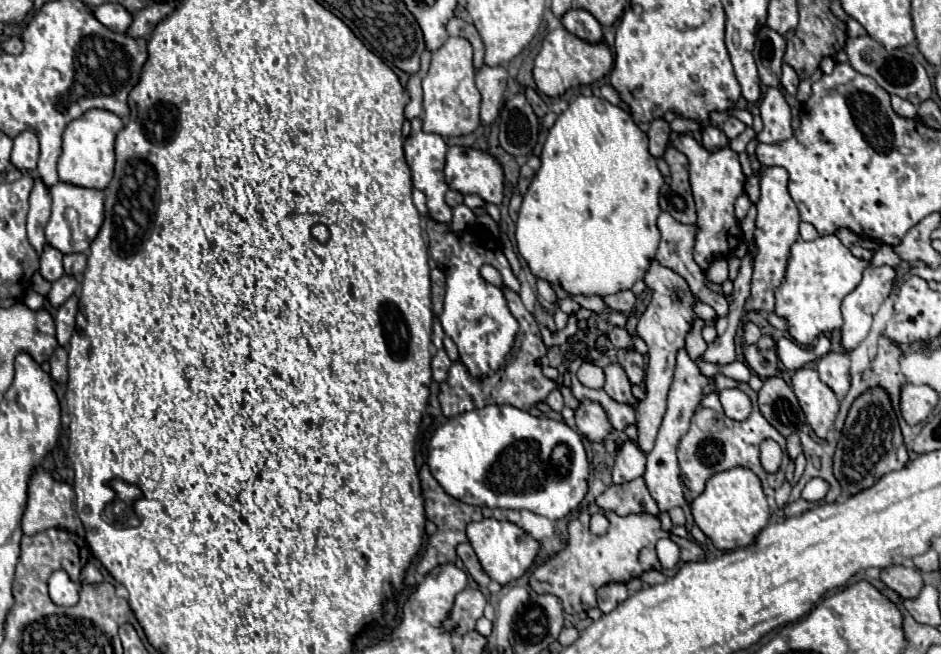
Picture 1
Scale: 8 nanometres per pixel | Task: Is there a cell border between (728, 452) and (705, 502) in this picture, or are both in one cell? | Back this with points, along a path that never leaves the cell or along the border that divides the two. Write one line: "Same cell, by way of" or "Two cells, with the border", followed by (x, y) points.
Two cells, with the border (698, 494), (705, 489), (706, 481), (712, 475), (739, 466), (754, 471), (760, 478), (765, 490)

